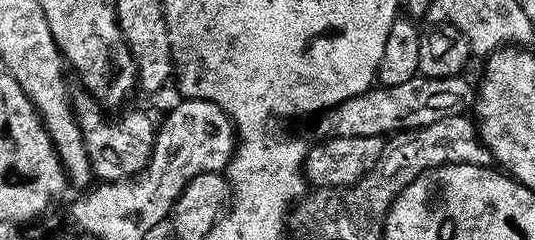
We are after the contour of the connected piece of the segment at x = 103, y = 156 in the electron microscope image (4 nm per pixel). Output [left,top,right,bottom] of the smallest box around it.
[75,94,158,184]

